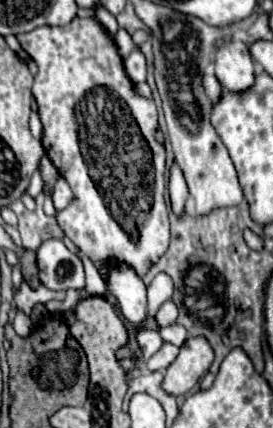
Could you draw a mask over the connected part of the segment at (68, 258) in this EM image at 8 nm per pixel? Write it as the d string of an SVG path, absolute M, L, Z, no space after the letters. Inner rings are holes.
M44 240L36 250L38 278L54 292L84 288L84 266L76 254L72 254L62 240Z

